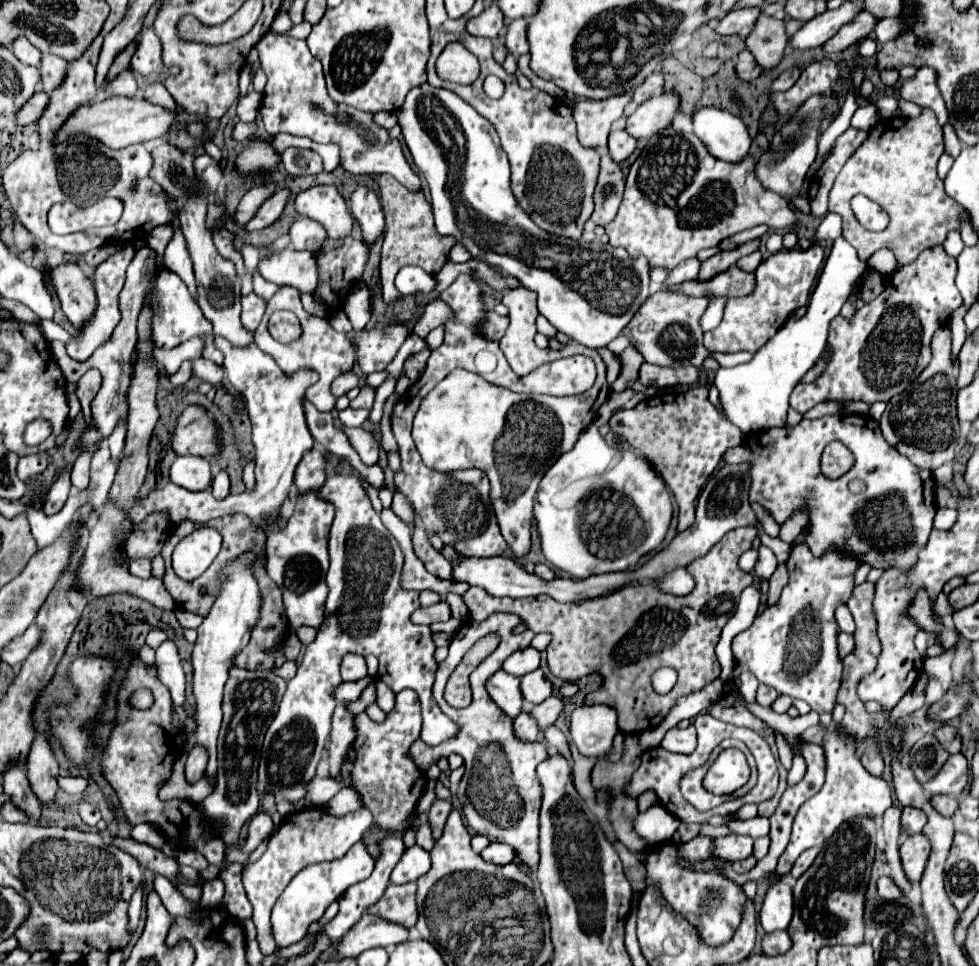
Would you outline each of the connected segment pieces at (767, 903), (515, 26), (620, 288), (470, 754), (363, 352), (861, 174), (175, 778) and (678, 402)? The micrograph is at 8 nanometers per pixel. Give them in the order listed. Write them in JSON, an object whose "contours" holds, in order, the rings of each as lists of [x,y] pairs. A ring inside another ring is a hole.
{"contours":[[[[788,882],[772,884],[764,896],[764,904],[760,910],[760,924],[766,932],[786,930],[792,920],[794,900],[792,886]]],[[[516,18],[508,28],[506,28],[506,48],[514,58],[528,54],[528,40],[526,40],[526,26],[528,22],[524,18]]],[[[428,82],[410,90],[404,106],[398,112],[398,124],[402,126],[402,136],[414,158],[414,164],[428,180],[434,222],[436,230],[442,236],[456,238],[460,244],[468,248],[468,252],[474,258],[500,266],[508,276],[520,280],[520,284],[526,290],[536,292],[540,314],[544,314],[550,320],[550,324],[558,332],[564,332],[570,340],[580,342],[588,348],[604,348],[624,330],[624,326],[636,314],[638,306],[642,306],[642,302],[650,294],[650,266],[648,262],[644,262],[644,258],[632,258],[626,252],[626,256],[620,260],[612,254],[608,256],[608,252],[604,250],[588,250],[582,248],[580,242],[556,238],[554,234],[540,230],[528,218],[528,214],[520,210],[516,196],[512,194],[510,164],[504,150],[500,150],[496,130],[488,126],[488,120],[482,118],[468,102],[464,102],[454,92],[428,86]]],[[[492,614],[484,622],[466,620],[460,630],[452,636],[450,650],[444,662],[440,662],[434,682],[434,698],[440,706],[440,710],[452,720],[458,722],[458,734],[440,746],[426,746],[422,740],[416,740],[410,748],[410,756],[414,758],[416,766],[420,770],[428,770],[432,762],[438,762],[442,756],[460,754],[464,758],[466,772],[460,780],[460,792],[456,794],[464,818],[468,826],[482,836],[492,838],[492,842],[504,842],[510,844],[516,850],[516,858],[524,862],[530,870],[536,870],[539,862],[539,813],[540,813],[540,782],[536,776],[536,766],[548,758],[546,746],[542,742],[522,742],[512,734],[512,718],[508,718],[488,696],[486,692],[486,680],[502,668],[502,662],[516,650],[526,648],[534,632],[524,630],[520,634],[514,634],[514,628],[520,624],[518,616],[512,614]],[[498,632],[502,636],[500,646],[494,654],[490,654],[472,674],[470,674],[470,688],[472,688],[472,702],[466,708],[452,708],[444,700],[444,686],[448,676],[454,672],[454,668],[460,664],[462,656],[468,652],[468,648],[480,640],[482,636]]],[[[342,310],[332,314],[330,324],[338,332],[346,330],[348,334],[352,334],[352,340],[356,344],[358,364],[364,374],[382,372],[394,360],[406,336],[410,334],[406,324],[384,324],[384,326],[374,326],[370,330],[352,330],[352,324]]],[[[922,110],[920,118],[880,120],[868,132],[862,146],[848,158],[832,186],[830,212],[842,216],[842,236],[856,248],[860,260],[868,260],[876,250],[886,246],[896,254],[898,264],[904,266],[924,248],[942,244],[950,230],[958,230],[962,206],[948,198],[942,180],[936,174],[940,154],[944,154],[942,128],[932,110]],[[856,194],[868,196],[888,212],[890,224],[882,232],[870,232],[860,226],[850,208],[850,200]]],[[[187,753],[180,755],[180,760],[176,760],[174,764],[174,772],[170,782],[166,782],[160,790],[160,798],[168,800],[168,798],[206,798],[214,786],[208,786],[208,780],[200,778],[198,784],[190,784],[186,782],[184,765],[187,759]]],[[[692,388],[686,392],[658,392],[656,396],[636,404],[630,410],[616,412],[610,420],[610,428],[614,434],[622,436],[630,446],[638,448],[642,454],[646,454],[646,458],[650,458],[656,464],[658,472],[662,474],[664,482],[670,486],[676,502],[680,504],[677,533],[683,532],[694,523],[696,511],[694,502],[696,502],[702,486],[706,484],[706,480],[710,478],[710,474],[722,460],[724,452],[728,448],[740,446],[744,442],[742,438],[746,438],[746,436],[742,436],[742,432],[736,426],[732,426],[728,420],[720,418],[720,412],[708,402],[708,388]]]]}

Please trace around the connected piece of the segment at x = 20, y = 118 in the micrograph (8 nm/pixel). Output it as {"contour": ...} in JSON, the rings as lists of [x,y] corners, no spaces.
{"contour":[[[36,92],[36,94],[30,98],[30,102],[20,108],[20,114],[16,114],[16,122],[18,122],[20,126],[26,126],[26,124],[38,120],[40,114],[44,112],[46,104],[48,104],[48,94],[46,94],[46,92]]]}

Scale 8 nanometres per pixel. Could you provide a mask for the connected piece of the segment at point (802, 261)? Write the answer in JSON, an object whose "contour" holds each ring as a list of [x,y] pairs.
{"contour":[[[812,244],[808,250],[780,250],[768,256],[756,270],[756,288],[744,298],[726,300],[724,318],[718,328],[704,332],[704,346],[712,352],[758,352],[790,318],[790,314],[806,306],[814,288],[818,270],[824,262],[824,250]]]}

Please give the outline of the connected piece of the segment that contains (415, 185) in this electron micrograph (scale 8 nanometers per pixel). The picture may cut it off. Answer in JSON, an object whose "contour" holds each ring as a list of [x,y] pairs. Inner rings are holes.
{"contour":[[[270,30],[258,42],[258,52],[260,52],[262,70],[268,76],[260,114],[264,120],[266,132],[270,136],[274,136],[278,132],[288,132],[288,134],[296,134],[296,136],[308,136],[310,140],[320,142],[320,144],[328,144],[328,142],[338,144],[340,146],[340,164],[344,166],[344,170],[348,170],[356,176],[386,172],[386,174],[392,174],[398,182],[402,182],[408,190],[416,192],[422,188],[420,178],[412,172],[410,164],[406,162],[406,158],[402,154],[400,142],[392,140],[388,136],[384,138],[386,128],[378,126],[372,120],[372,114],[368,114],[364,110],[352,110],[352,106],[340,106],[328,96],[320,60],[310,54],[306,40],[294,40],[294,38],[288,38],[284,34],[276,34],[274,30]],[[336,112],[348,112],[358,124],[368,126],[372,130],[372,136],[378,142],[364,142],[362,136],[354,128],[348,128],[348,126],[336,122],[336,118],[334,118]]]}

